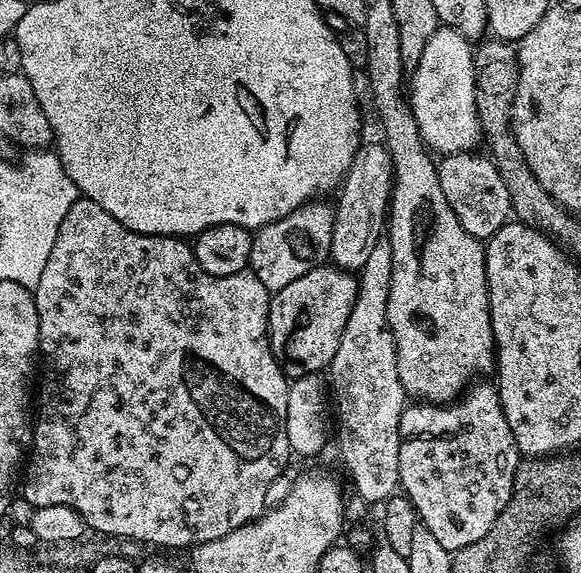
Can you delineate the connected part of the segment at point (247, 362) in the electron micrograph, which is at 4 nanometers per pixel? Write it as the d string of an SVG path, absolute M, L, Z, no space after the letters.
M79 196L72 207L68 207L68 215L64 215L64 223L60 223L60 231L56 235L56 243L52 243L52 255L48 255L48 263L44 263L44 275L40 275L40 283L32 290L36 311L38 312L38 348L41 360L46 360L46 378L42 381L42 394L36 397L36 420L32 425L32 448L28 453L28 465L30 470L26 473L26 486L20 489L21 496L25 497L34 507L52 507L53 505L63 505L72 507L84 519L87 530L103 533L106 537L118 537L117 539L129 539L137 541L143 546L163 545L166 549L189 550L196 545L203 545L209 541L220 539L240 527L244 527L250 521L257 521L268 508L266 496L270 493L270 488L274 485L274 480L282 473L282 468L286 465L286 460L292 457L290 444L288 443L288 431L286 430L286 420L288 419L288 391L290 381L282 366L274 358L274 352L270 346L270 299L271 290L256 279L256 275L249 271L243 271L236 275L208 275L204 267L196 259L193 248L185 240L176 237L153 237L147 233L137 233L128 227L124 227L100 203L92 199Z

